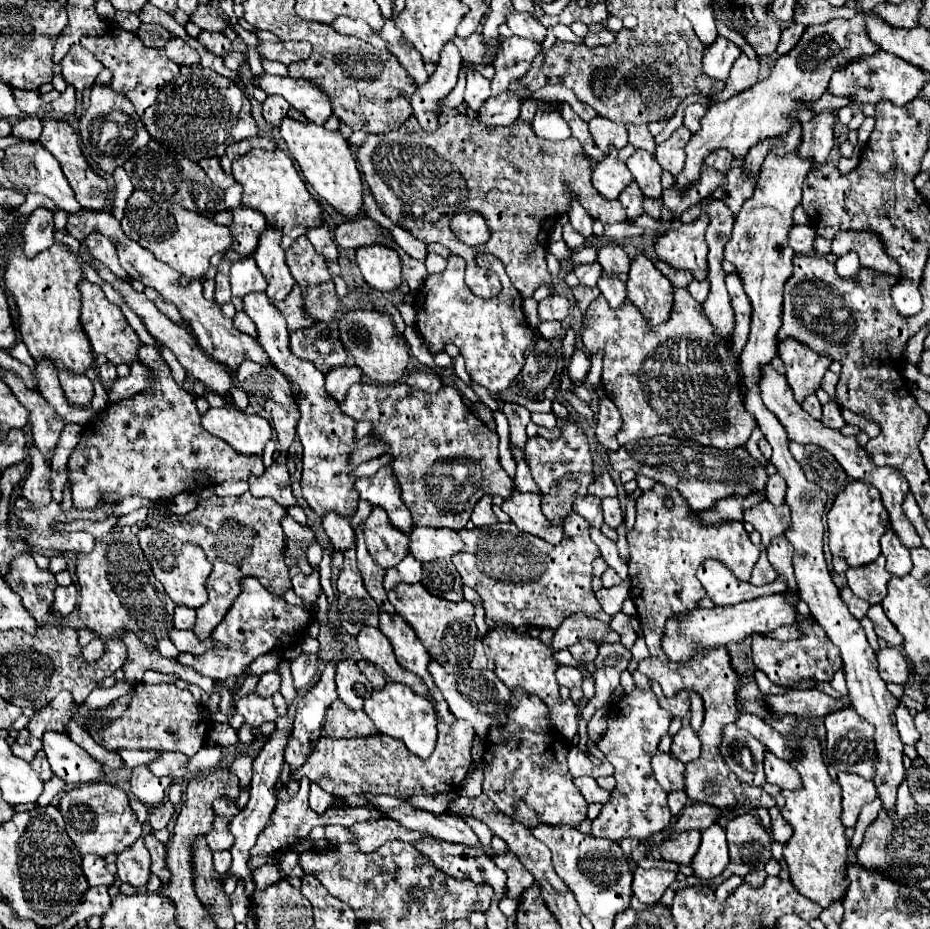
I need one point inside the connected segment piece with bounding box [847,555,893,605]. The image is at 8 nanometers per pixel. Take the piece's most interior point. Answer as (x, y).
(870, 582)

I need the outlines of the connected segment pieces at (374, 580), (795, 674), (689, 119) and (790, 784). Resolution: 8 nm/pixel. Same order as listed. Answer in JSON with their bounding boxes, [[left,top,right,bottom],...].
[[355,523,393,613],[751,619,843,687],[683,103,707,133],[765,753,799,789]]

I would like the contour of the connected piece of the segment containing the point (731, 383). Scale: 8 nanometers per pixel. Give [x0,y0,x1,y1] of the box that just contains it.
[581,273,757,451]

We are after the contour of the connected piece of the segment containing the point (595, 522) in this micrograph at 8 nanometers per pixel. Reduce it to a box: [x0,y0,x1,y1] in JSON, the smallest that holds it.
[575,495,603,527]

